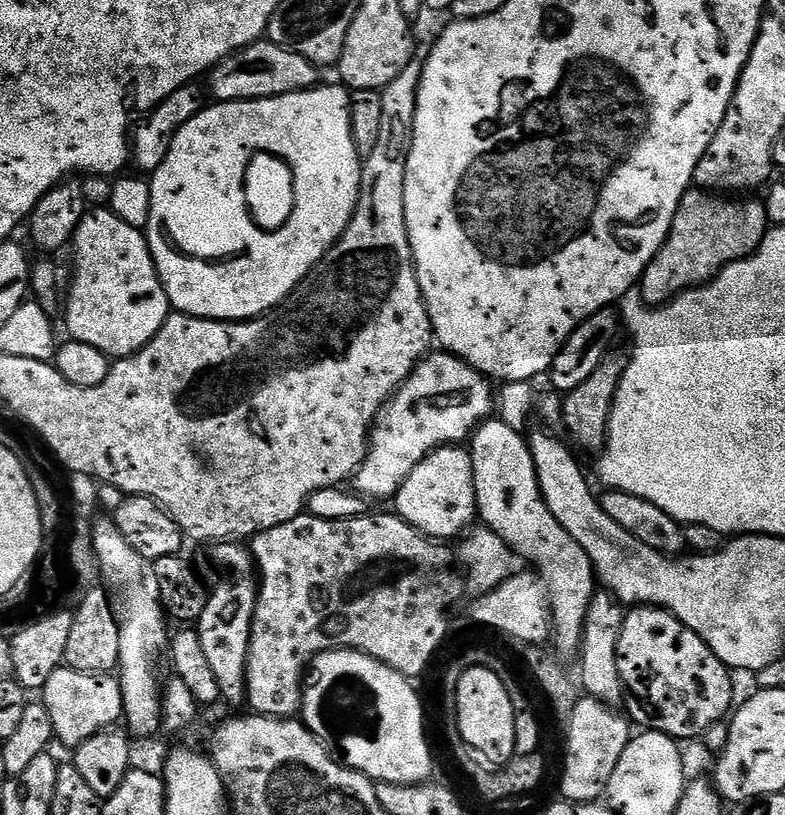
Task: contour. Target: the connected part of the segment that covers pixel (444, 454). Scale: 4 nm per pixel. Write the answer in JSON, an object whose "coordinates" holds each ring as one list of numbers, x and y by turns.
{"coordinates":[[464,446,436,448,410,470,410,478,396,491,395,504,395,515,419,530,421,536,441,542,455,541,455,536,463,533,478,516,471,451]]}

